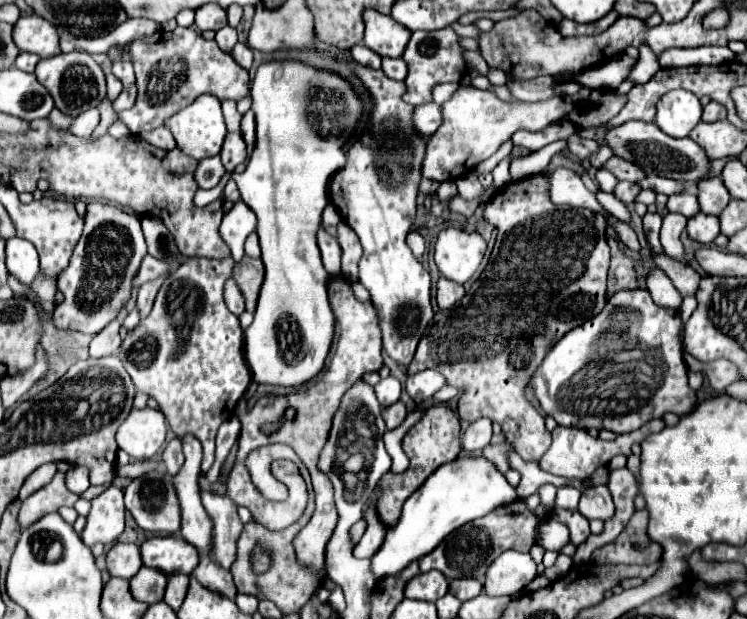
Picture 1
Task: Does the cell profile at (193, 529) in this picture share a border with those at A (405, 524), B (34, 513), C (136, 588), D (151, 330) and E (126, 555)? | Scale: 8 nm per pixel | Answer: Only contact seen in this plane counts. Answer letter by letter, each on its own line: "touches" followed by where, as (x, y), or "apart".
A: apart
B: apart
C: apart
D: touches (201, 445)
E: apart

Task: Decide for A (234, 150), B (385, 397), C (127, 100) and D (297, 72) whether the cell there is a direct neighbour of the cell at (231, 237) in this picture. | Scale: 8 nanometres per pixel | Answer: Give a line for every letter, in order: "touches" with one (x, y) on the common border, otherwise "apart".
A: apart
B: apart
C: apart
D: touches (253, 212)

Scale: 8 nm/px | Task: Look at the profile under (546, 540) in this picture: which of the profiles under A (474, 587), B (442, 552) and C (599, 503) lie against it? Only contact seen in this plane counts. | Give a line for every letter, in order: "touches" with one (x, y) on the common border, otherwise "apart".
A: apart
B: touches (537, 528)
C: apart

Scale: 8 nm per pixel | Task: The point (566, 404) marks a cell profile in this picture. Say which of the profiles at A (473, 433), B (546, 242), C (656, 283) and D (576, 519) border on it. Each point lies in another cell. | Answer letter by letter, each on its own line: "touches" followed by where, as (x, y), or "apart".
A: apart
B: touches (563, 336)
C: touches (658, 303)
D: apart

